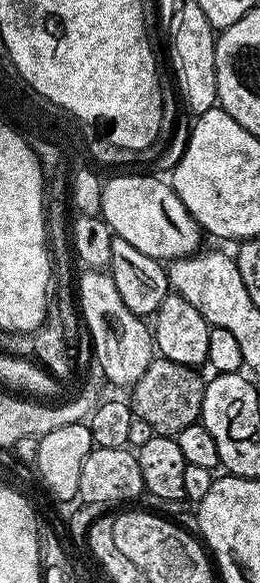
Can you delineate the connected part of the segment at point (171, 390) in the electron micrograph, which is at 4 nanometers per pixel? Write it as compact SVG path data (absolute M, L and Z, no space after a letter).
M155 356L148 369L132 387L134 416L145 419L158 435L177 435L184 431L184 427L199 424L206 381L198 373L201 372L195 366L172 363L167 357Z

